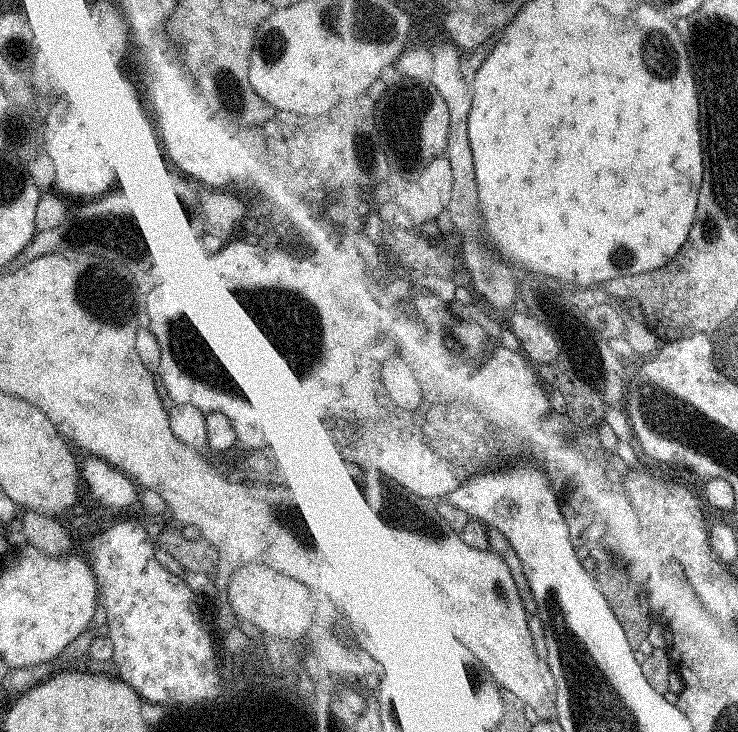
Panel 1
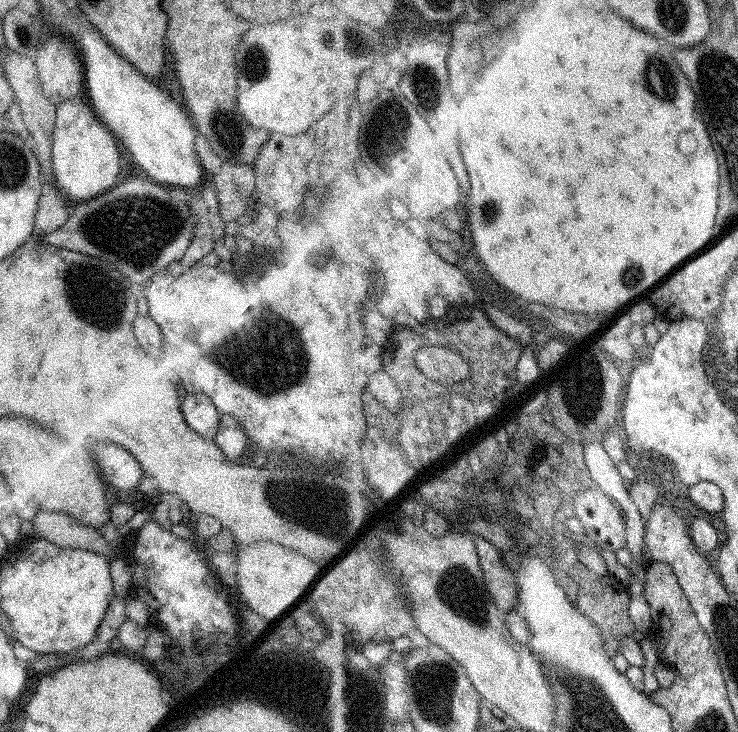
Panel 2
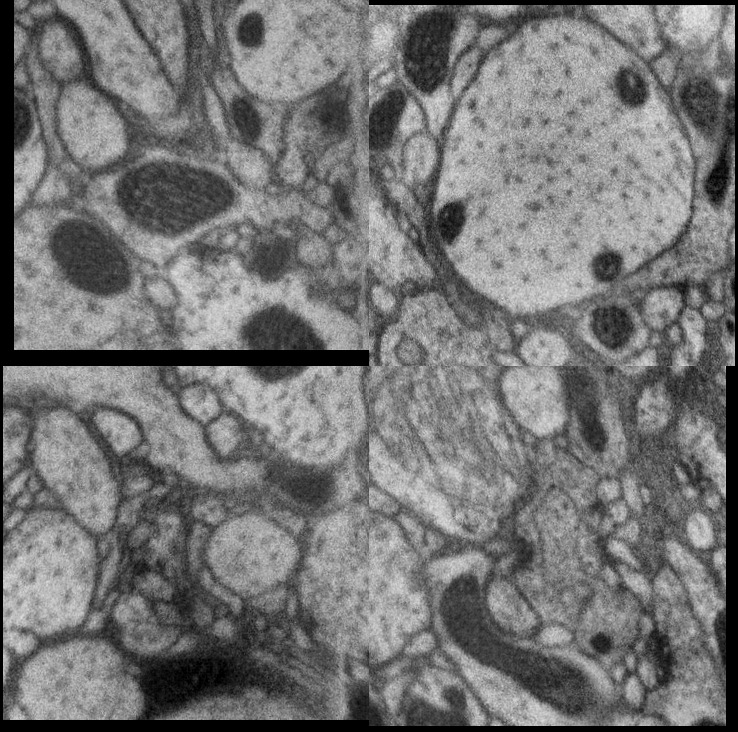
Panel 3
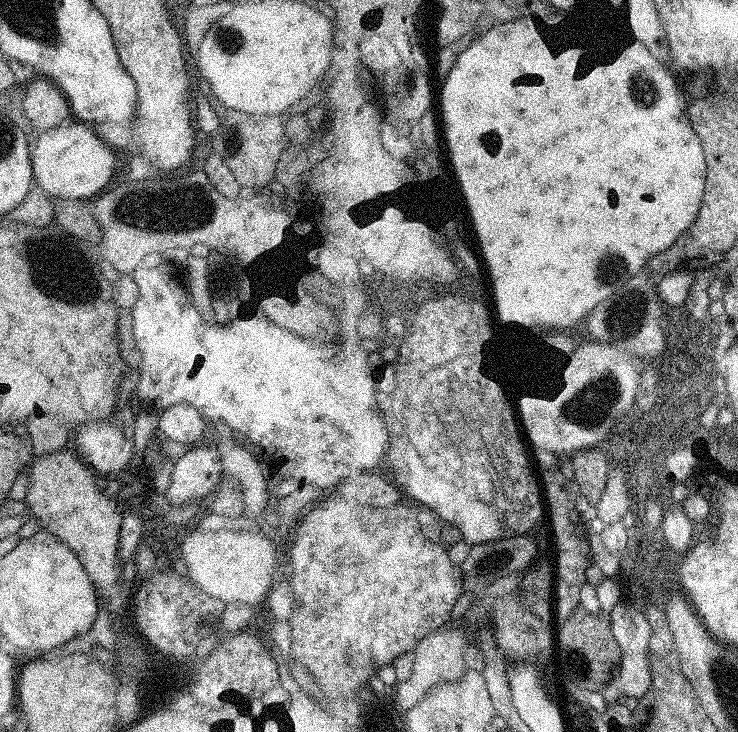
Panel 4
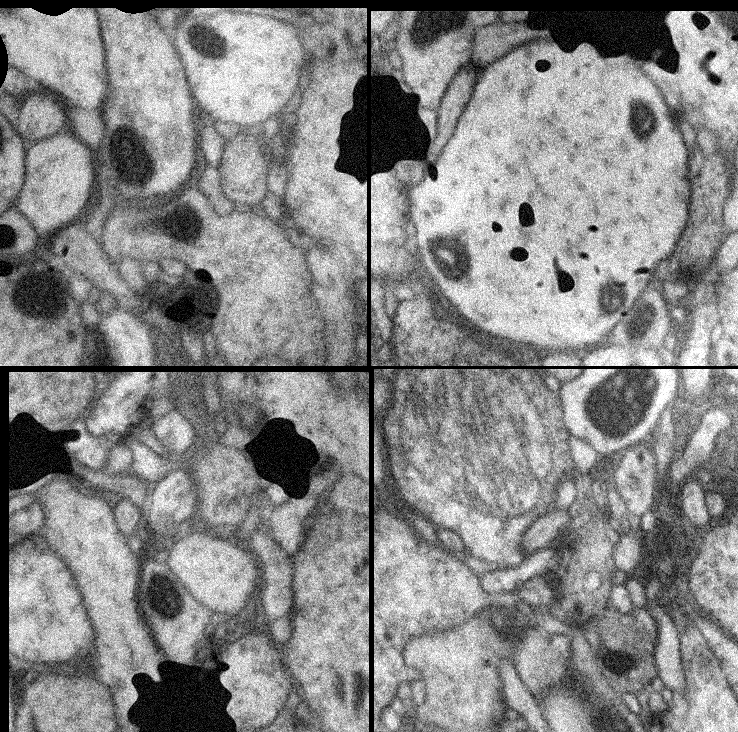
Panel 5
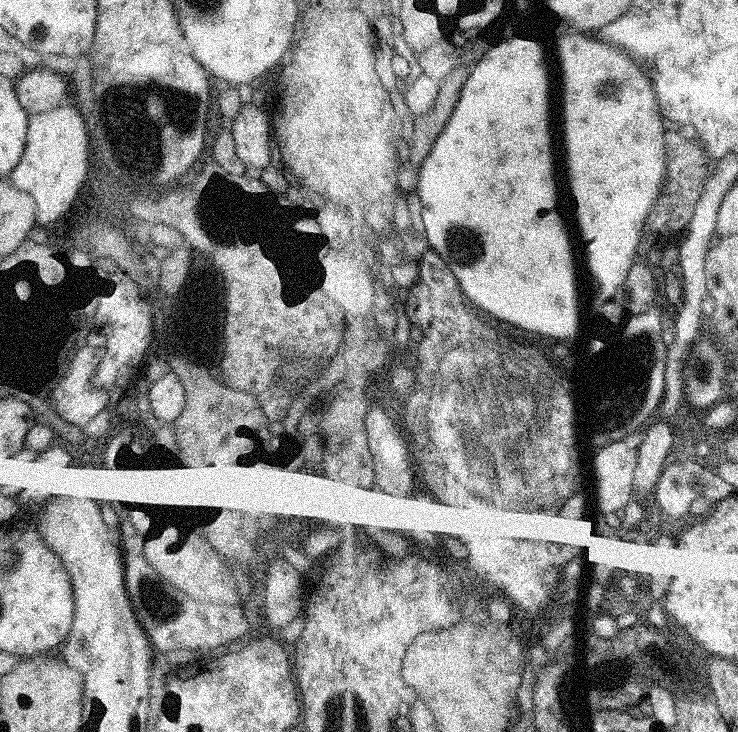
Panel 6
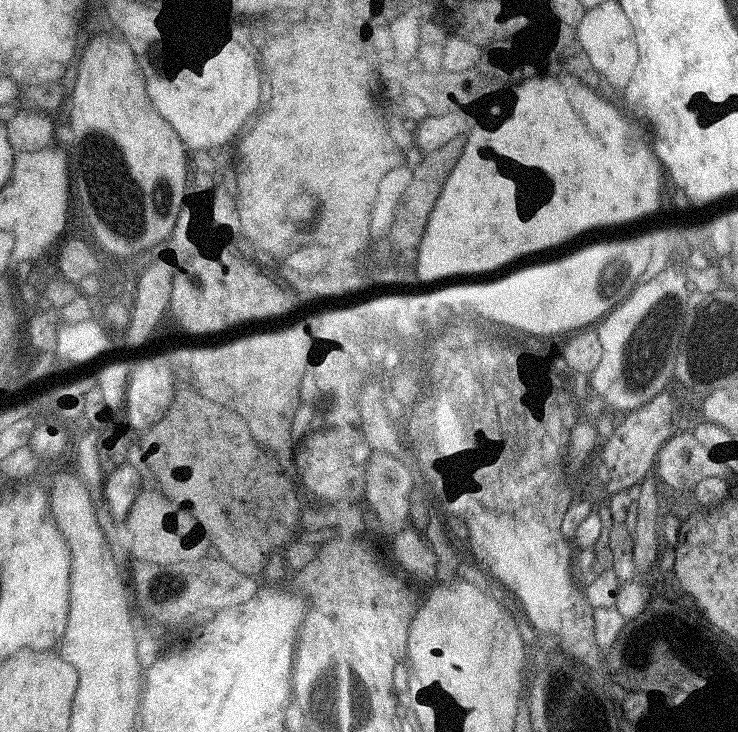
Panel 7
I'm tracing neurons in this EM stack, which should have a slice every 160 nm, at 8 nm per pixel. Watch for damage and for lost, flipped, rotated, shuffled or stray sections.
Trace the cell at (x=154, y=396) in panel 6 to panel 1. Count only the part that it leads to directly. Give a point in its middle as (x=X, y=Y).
(x=188, y=425)

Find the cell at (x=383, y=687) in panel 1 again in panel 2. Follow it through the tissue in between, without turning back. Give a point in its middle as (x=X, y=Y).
(x=445, y=707)

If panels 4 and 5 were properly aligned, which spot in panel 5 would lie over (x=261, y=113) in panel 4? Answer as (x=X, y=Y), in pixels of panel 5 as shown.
(x=255, y=124)

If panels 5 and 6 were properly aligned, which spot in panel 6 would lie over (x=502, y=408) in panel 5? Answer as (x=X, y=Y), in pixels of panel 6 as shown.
(x=525, y=400)

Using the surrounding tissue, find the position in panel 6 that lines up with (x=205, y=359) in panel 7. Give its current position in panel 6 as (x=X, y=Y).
(x=226, y=359)

